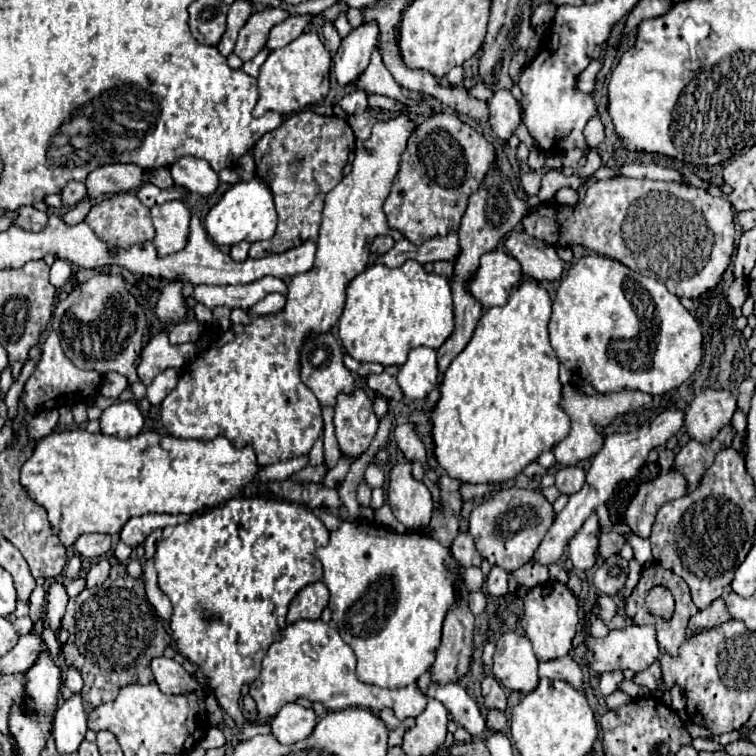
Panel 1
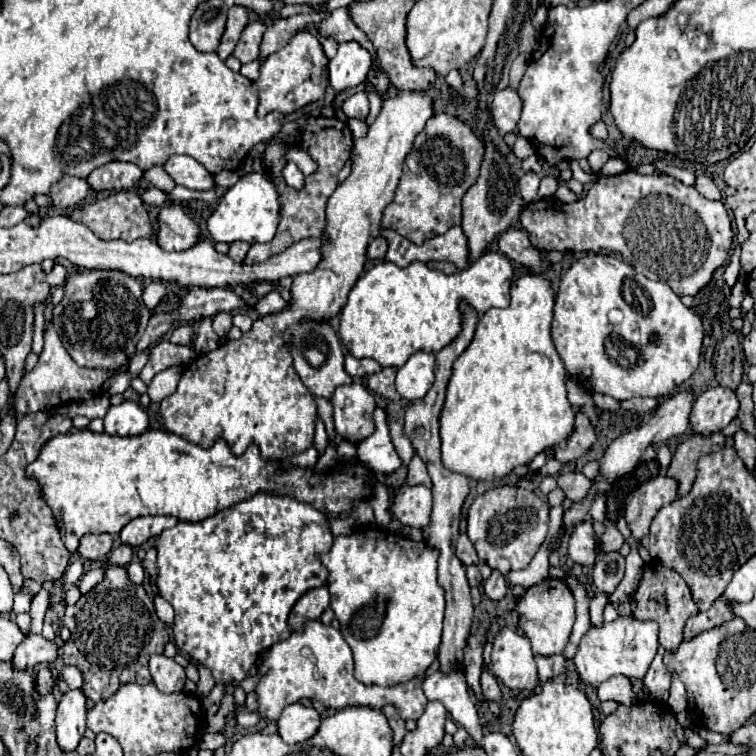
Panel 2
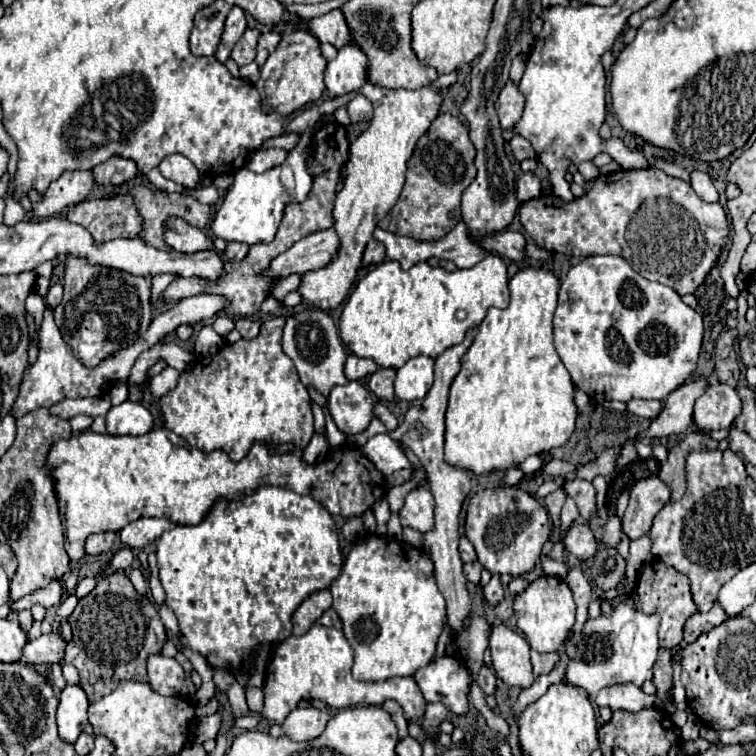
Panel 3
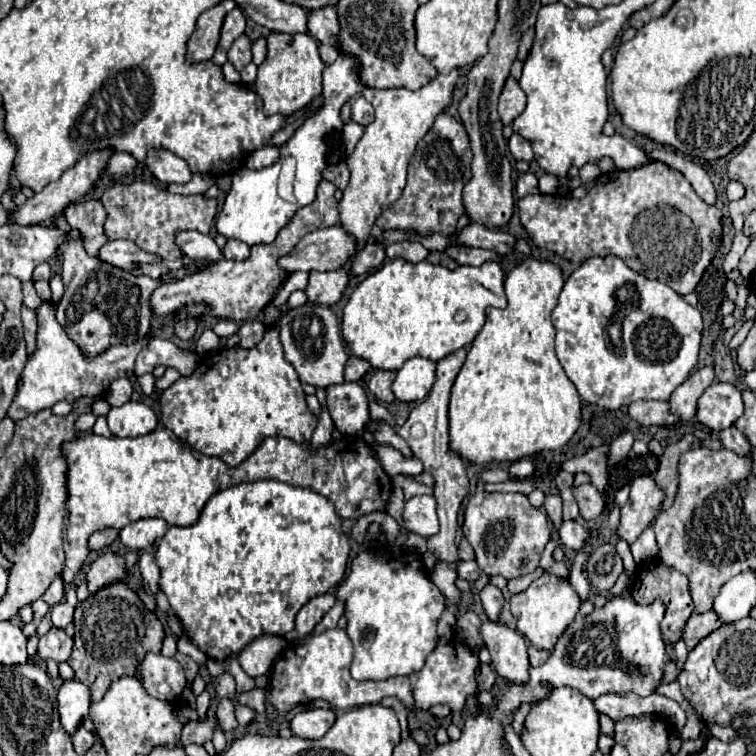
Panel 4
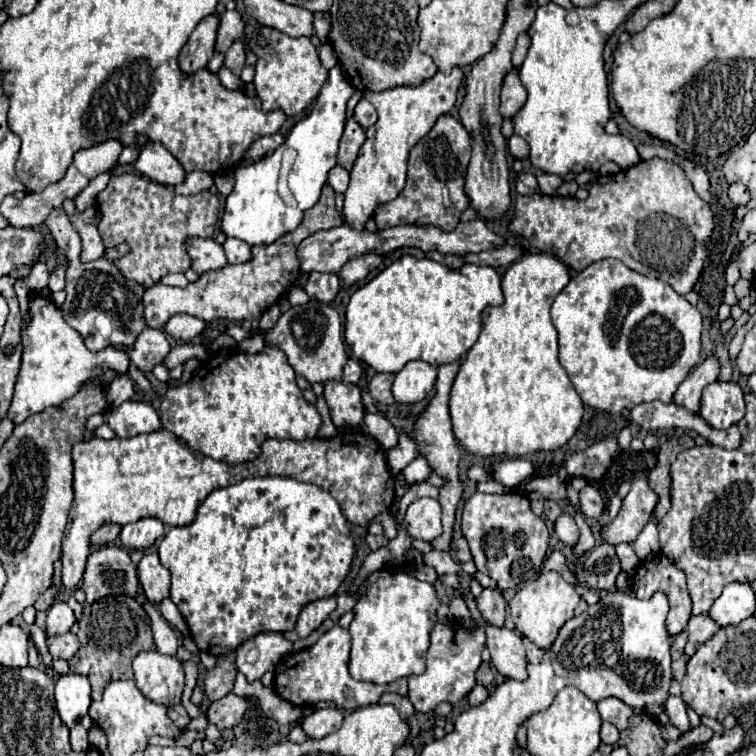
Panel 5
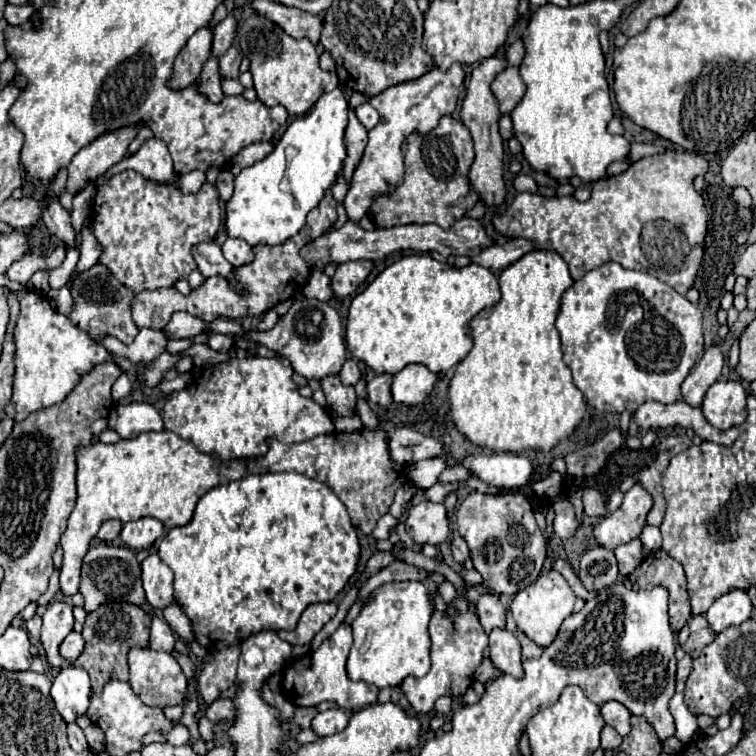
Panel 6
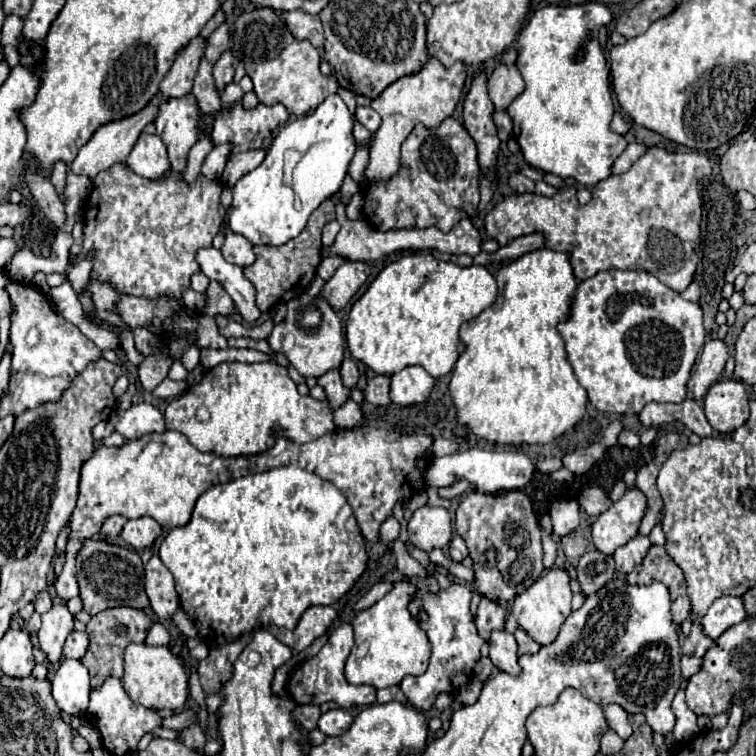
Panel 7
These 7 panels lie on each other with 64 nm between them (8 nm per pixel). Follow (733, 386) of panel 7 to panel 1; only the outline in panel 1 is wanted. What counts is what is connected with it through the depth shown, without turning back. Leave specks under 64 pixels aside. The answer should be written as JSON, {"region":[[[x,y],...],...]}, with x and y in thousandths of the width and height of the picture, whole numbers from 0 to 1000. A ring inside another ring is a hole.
{"region":[[[931,516],[923,521],[905,550],[905,566],[915,582],[934,587],[960,561],[974,542],[974,526],[963,516]]]}

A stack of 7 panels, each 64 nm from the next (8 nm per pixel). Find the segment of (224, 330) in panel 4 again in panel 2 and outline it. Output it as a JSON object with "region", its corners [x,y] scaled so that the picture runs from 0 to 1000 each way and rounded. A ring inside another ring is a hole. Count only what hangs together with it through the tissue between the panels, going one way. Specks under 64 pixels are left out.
{"region":[[[288,413],[286,418],[280,418],[280,426],[283,426],[283,439],[286,439],[291,447],[296,447],[299,439],[307,434],[307,421],[304,421],[304,415],[299,415],[299,413]]]}

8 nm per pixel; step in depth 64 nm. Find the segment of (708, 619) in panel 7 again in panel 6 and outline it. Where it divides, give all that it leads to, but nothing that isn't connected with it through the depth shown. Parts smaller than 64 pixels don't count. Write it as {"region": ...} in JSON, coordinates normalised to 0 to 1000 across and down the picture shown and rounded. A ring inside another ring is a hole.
{"region":[[[971,778],[963,780],[939,802],[939,807],[934,810],[934,820],[939,823],[942,833],[950,839],[963,828],[976,828],[984,820],[989,820],[995,815],[995,807],[997,802],[989,791],[989,783]]]}

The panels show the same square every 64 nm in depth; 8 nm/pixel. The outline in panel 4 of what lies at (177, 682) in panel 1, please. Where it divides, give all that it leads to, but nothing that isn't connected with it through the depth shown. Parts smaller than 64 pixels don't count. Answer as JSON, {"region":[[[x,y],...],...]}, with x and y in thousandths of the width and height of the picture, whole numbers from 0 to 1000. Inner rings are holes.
{"region":[[[193,865],[185,878],[185,889],[190,910],[209,926],[230,929],[246,907],[241,881],[230,870],[220,870],[214,865]]]}

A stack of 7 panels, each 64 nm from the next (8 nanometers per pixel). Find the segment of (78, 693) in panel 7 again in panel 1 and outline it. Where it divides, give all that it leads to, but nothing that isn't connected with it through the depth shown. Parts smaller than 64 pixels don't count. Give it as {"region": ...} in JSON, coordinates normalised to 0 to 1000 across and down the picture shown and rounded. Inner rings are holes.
{"region":[[[98,918],[74,939],[71,952],[71,979],[79,997],[95,997],[106,989],[114,974],[114,942],[108,934],[108,921]]]}

